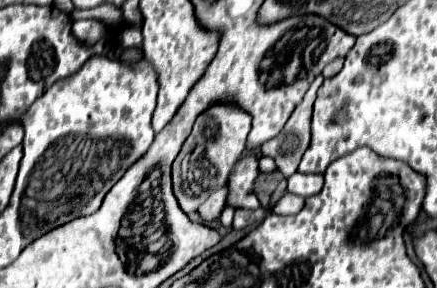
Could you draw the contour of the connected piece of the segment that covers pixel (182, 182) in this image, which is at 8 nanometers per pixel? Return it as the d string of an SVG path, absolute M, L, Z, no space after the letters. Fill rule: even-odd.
M231 105L209 107L203 115L197 117L191 135L183 143L183 149L173 163L173 193L179 201L179 207L185 213L193 213L195 207L199 207L197 213L199 213L203 225L207 225L207 227L215 227L215 221L219 219L219 215L225 207L225 187L223 185L227 183L227 175L229 175L231 167L245 151L245 141L247 141L249 129L251 129L251 117L245 111L237 111L237 107L231 107Z

